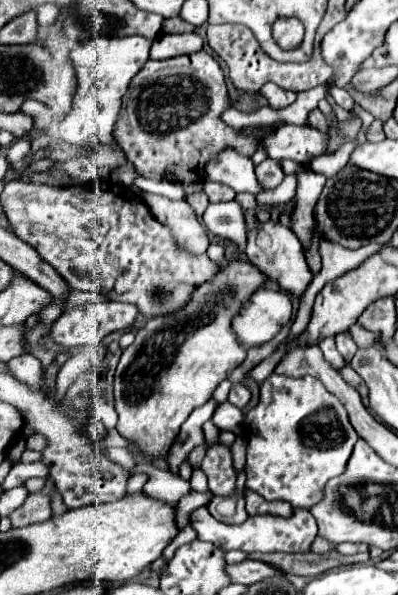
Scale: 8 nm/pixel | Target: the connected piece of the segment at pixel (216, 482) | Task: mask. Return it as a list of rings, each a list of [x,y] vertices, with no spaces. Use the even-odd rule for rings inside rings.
[[[212,421],[204,423],[204,443],[208,445],[202,461],[202,471],[208,477],[208,487],[214,495],[230,497],[236,493],[236,469],[232,463],[232,451],[218,441],[220,429]]]

